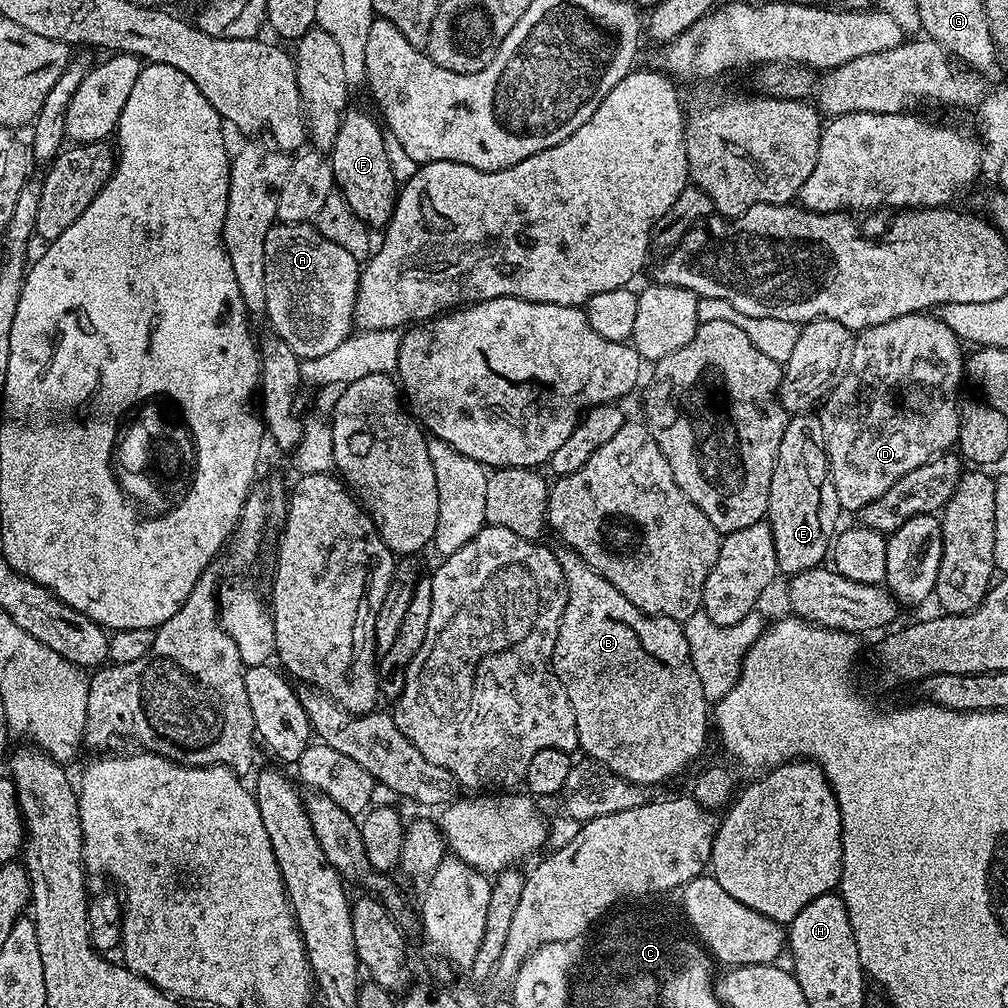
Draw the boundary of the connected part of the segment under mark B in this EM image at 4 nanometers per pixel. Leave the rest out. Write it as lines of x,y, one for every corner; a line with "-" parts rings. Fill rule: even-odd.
564,550
559,553
562,574
566,582
568,597
562,614
562,622
558,626
558,642
554,642
554,654
552,655
552,673
562,682
562,690
566,690
566,698
570,698
570,706
574,710
574,722
578,730
578,748
587,759
608,768
616,776
628,780
632,784
641,786
653,786
652,784
664,784
672,780
683,768
688,768
700,756
700,751
707,742
707,732
710,732
710,701
704,696
702,685
698,680
694,663
688,656
686,634
684,625
679,620
671,620
665,616
647,616
638,606
634,606
602,574
592,569
576,552

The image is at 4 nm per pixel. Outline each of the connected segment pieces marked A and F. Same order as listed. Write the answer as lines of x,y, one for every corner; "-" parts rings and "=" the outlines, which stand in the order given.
275,223
270,230
270,234
266,234
266,258
264,259
266,266
266,320
272,323
271,331
282,342
286,342
286,346
290,346
290,350
294,350
294,354
301,360
319,360
322,354
326,354
330,350
334,350
334,346
343,344
346,337
353,335
354,317
356,315
356,291
358,290
358,282
360,281
361,261
354,258
354,254
349,254
346,250
342,250
342,246
330,242
330,238
326,238
311,223
306,224
282,224
=
345,112
342,126
338,126
338,138
334,138
330,153
335,187
346,198
356,217
372,230
380,230
387,225
398,195
394,170
390,170
390,161
386,158
386,132
381,121
377,117
376,120
368,112

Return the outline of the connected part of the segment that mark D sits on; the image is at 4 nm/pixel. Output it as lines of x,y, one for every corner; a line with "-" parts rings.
915,312
906,314
902,318
894,318
890,322
882,322
882,326
870,326
864,332
856,336
854,342
854,354
850,354
850,366
848,373
843,376
834,386
834,390
824,397
818,408
818,415
822,422
822,434
824,435
824,449
828,455
828,473
834,482
834,494
838,494
838,502
845,513
859,513
861,508
865,508
870,502
882,498
898,478
910,474
910,470
918,470
926,462
935,460
937,456
945,455
949,451
948,447
953,447
958,438
958,426
960,425
960,404
956,395
960,392
960,379
966,376
966,352
962,347
962,342
950,330
950,326
942,322
934,314

